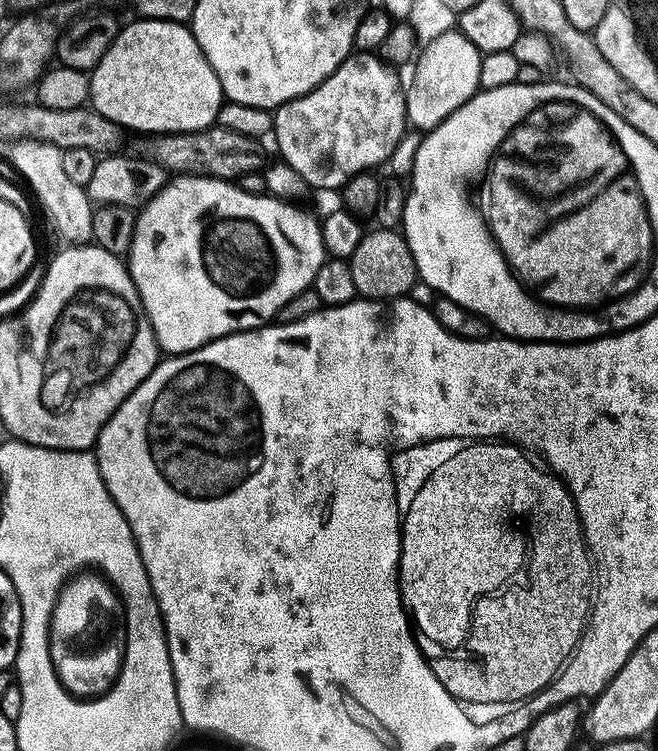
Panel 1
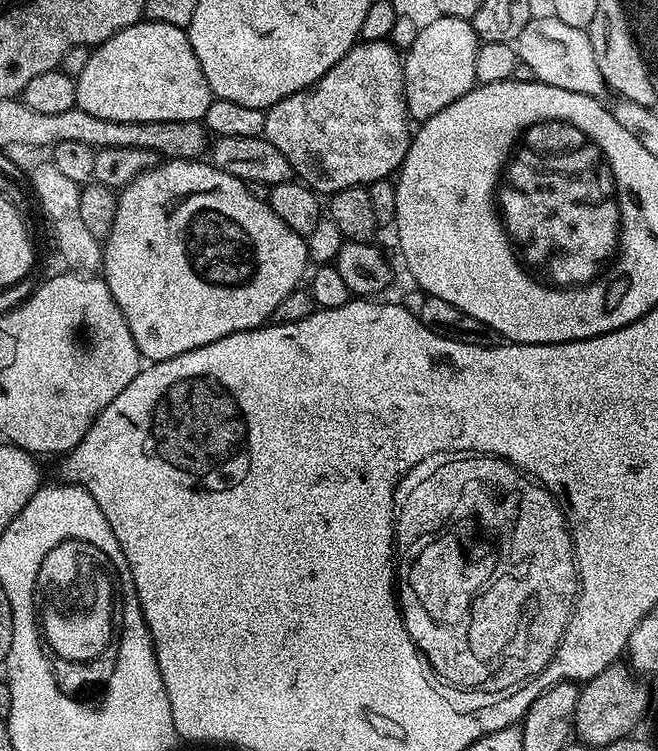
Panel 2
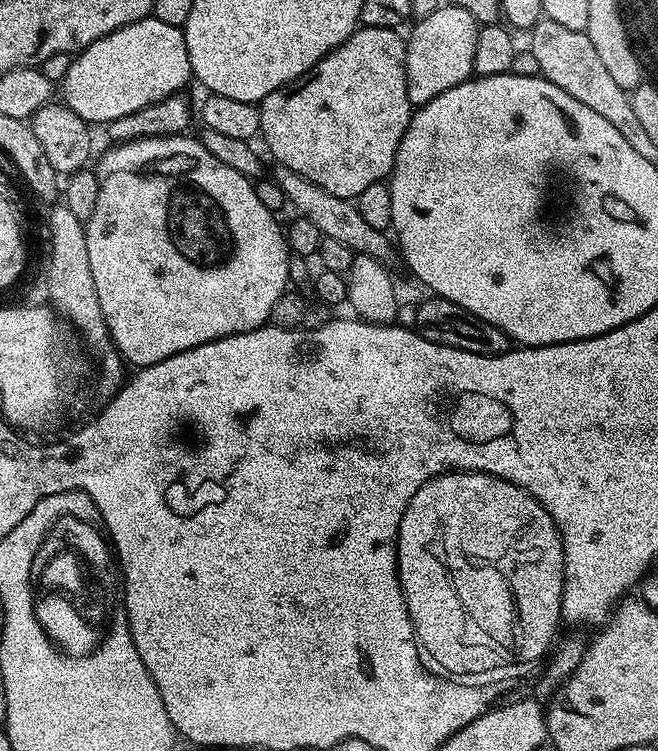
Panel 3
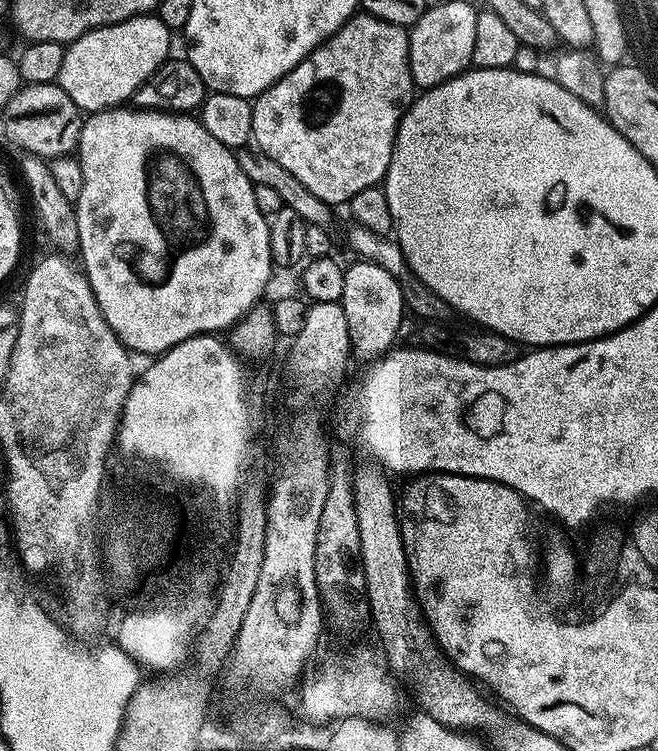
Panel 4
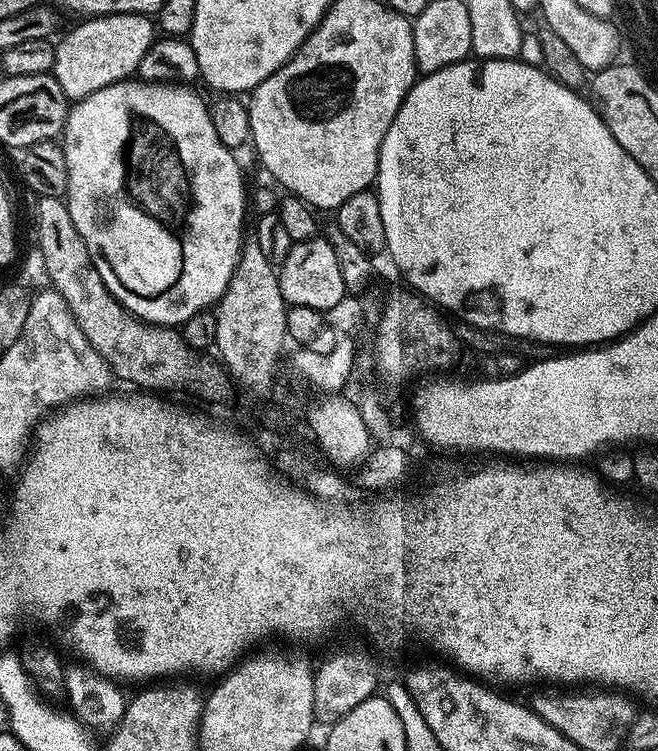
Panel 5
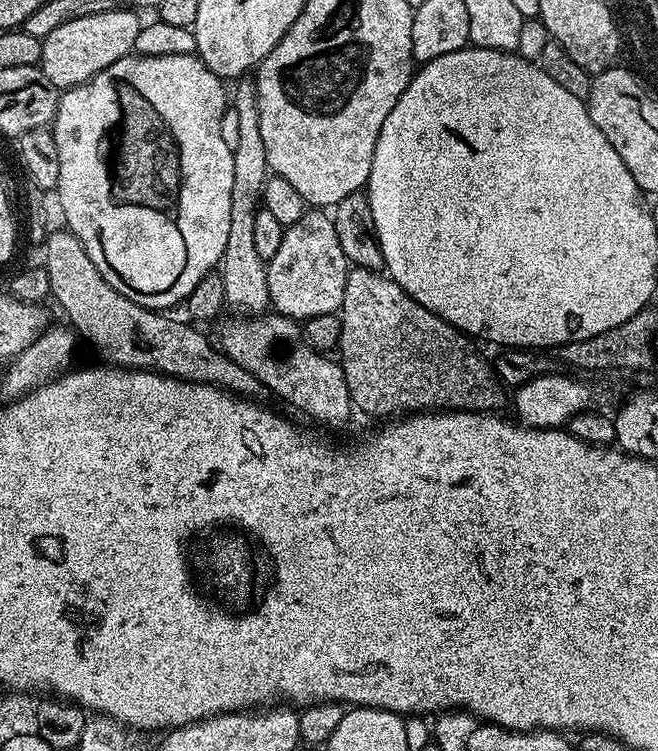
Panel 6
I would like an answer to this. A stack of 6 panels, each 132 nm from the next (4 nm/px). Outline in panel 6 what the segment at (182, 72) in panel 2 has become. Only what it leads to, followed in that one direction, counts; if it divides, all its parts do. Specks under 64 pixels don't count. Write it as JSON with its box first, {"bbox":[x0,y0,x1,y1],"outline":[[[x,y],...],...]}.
{"bbox":[38,11,142,90],"outline":[[[127,11],[90,14],[90,18],[74,18],[74,22],[62,22],[58,30],[50,30],[50,34],[42,41],[38,67],[56,89],[67,90],[85,84],[94,74],[106,70],[106,66],[118,62],[135,49],[142,20],[136,17],[139,15],[135,11]]]}

